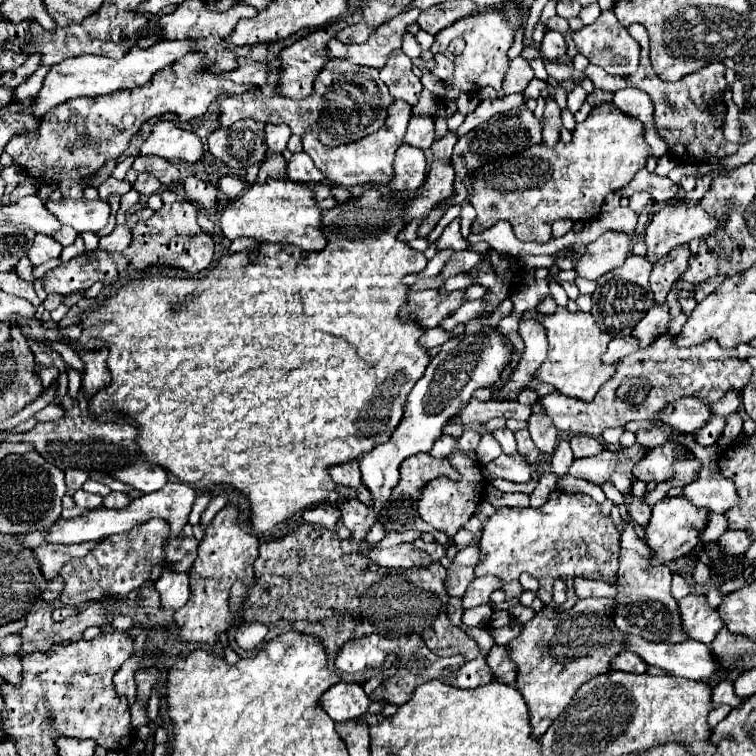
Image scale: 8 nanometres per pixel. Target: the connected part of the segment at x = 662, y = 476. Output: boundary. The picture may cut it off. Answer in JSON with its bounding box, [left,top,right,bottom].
[634,440,690,482]

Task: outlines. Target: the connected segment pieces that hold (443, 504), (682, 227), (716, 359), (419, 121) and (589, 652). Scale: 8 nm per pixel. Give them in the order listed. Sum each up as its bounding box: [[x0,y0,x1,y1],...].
[[418,452,484,538],[646,200,720,262],[536,332,752,438],[406,116,436,150],[508,598,628,736]]

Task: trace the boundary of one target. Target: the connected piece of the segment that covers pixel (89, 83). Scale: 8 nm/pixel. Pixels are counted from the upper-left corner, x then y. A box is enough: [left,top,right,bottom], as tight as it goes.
[32,40,196,118]

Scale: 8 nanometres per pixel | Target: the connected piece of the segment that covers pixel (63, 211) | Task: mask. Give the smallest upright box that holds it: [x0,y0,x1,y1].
[48,200,110,232]

